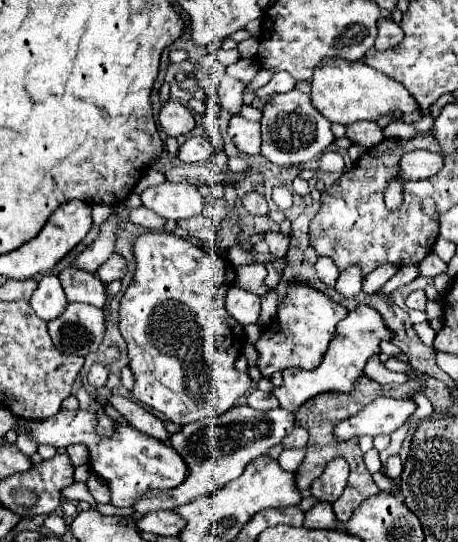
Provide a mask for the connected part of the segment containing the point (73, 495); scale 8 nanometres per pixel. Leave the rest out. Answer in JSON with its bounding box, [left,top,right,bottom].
[62,483,96,510]

